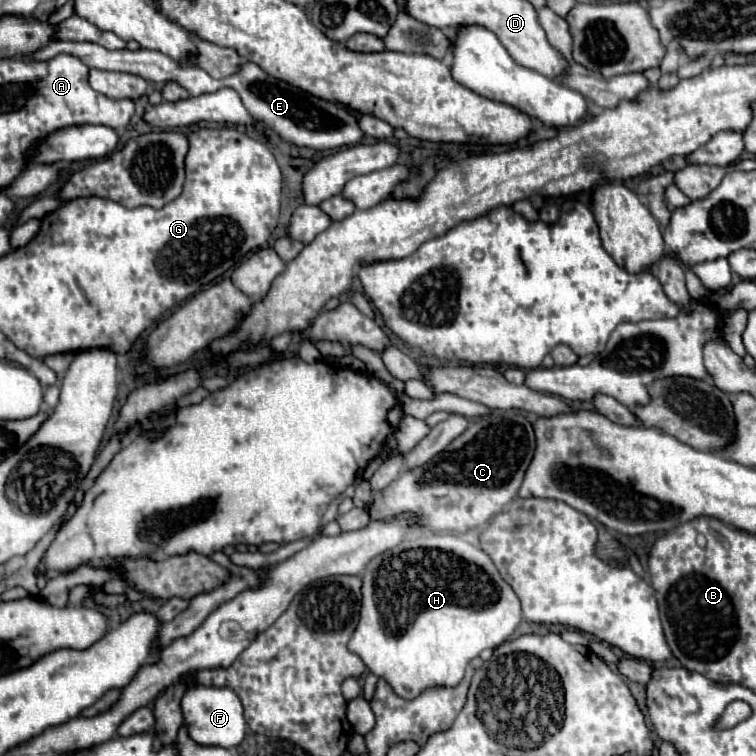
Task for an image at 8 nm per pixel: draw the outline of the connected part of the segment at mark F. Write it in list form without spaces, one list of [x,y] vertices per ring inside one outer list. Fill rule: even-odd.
[[[192,686],[182,698],[184,722],[188,724],[190,736],[204,746],[220,746],[220,748],[236,748],[246,736],[246,722],[242,720],[242,702],[230,688],[216,686]]]

